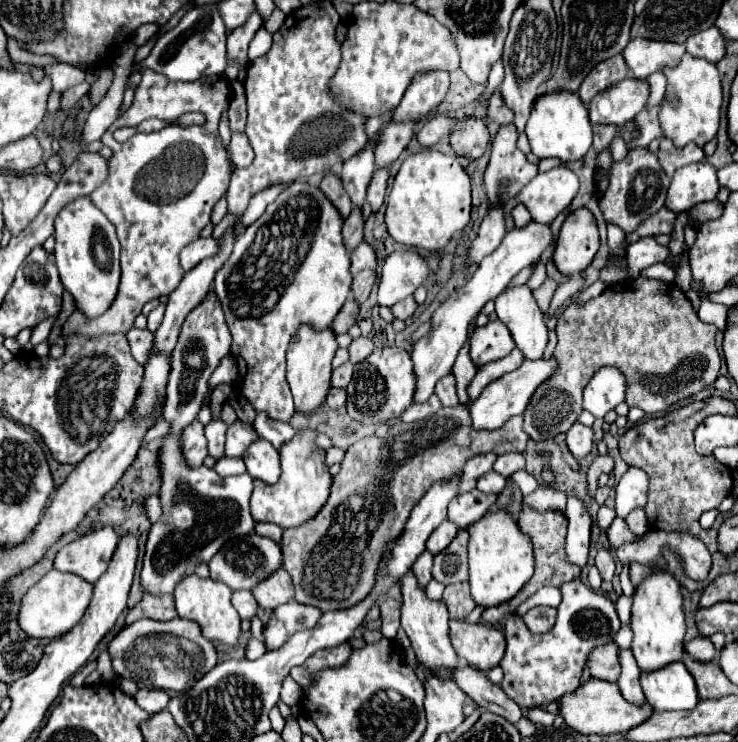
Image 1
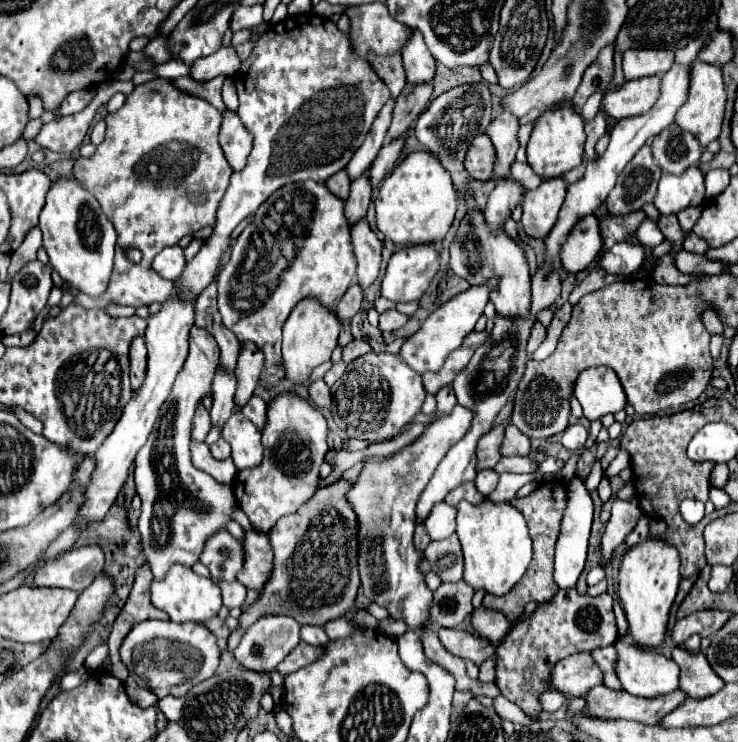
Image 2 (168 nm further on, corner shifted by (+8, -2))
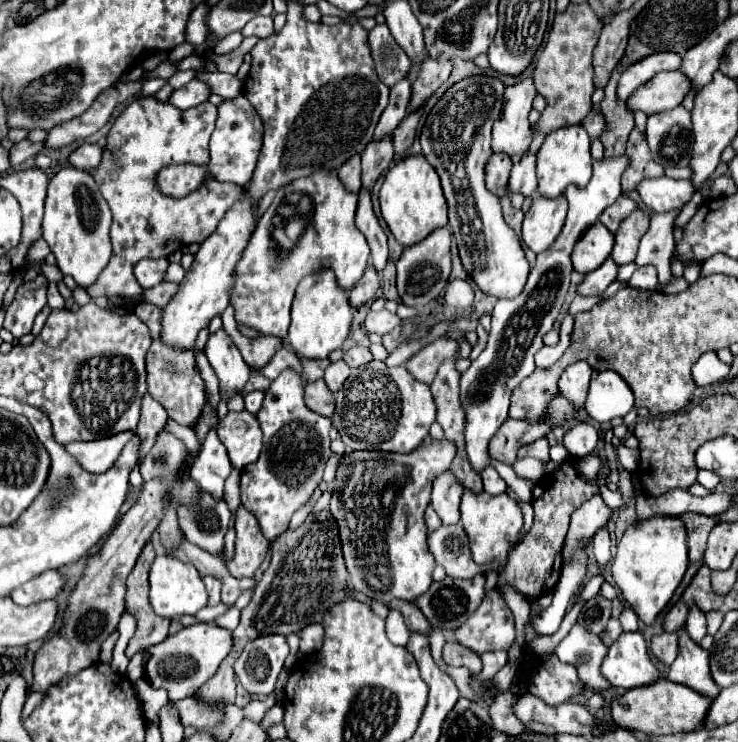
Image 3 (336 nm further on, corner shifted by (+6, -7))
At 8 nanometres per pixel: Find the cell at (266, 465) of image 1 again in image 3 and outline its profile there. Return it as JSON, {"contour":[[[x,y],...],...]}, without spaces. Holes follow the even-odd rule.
{"contour":[[[249,411],[227,413],[225,419],[217,425],[217,435],[225,445],[235,469],[255,463],[261,453],[261,427],[257,417]]]}

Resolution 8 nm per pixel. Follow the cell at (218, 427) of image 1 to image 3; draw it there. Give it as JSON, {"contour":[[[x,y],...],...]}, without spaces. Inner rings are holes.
{"contour":[[[223,329],[211,333],[205,343],[205,355],[219,377],[225,401],[237,395],[245,387],[251,369],[243,361],[233,339]]]}

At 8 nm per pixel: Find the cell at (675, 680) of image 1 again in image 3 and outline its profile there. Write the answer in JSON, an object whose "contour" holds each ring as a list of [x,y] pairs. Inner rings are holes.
{"contour":[[[639,631],[621,633],[601,663],[601,675],[613,687],[623,689],[643,687],[659,679],[659,671],[653,665],[647,643]]]}

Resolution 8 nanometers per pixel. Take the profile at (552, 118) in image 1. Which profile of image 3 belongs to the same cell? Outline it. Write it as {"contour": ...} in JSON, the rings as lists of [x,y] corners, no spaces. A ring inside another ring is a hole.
{"contour":[[[581,125],[565,127],[559,131],[553,131],[545,137],[543,147],[537,153],[537,175],[539,175],[539,195],[541,197],[559,197],[565,193],[569,185],[585,187],[591,179],[593,159],[589,153],[589,135]]]}

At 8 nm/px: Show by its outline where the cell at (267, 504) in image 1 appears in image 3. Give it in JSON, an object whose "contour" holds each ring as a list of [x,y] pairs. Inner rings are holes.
{"contour":[[[285,369],[271,383],[257,419],[263,431],[263,451],[257,463],[249,463],[241,473],[241,503],[253,511],[263,535],[273,541],[287,531],[291,515],[307,503],[321,483],[325,463],[331,457],[331,421],[307,409],[303,401],[303,379],[293,369]]]}

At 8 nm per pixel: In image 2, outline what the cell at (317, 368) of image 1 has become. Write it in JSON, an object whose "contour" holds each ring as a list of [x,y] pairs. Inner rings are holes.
{"contour":[[[307,300],[293,310],[293,314],[287,318],[283,326],[283,366],[285,366],[285,378],[299,386],[309,386],[309,374],[319,364],[331,360],[331,352],[337,346],[339,336],[339,320],[335,312],[325,312],[323,306],[317,306],[317,302]]]}

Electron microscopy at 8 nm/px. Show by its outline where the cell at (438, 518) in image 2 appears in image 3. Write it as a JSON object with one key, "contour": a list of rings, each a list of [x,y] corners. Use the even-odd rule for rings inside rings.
{"contour":[[[451,471],[441,473],[433,481],[431,505],[435,507],[435,511],[441,517],[443,525],[453,525],[453,523],[459,521],[461,495],[463,495],[463,485],[455,479],[455,475]]]}

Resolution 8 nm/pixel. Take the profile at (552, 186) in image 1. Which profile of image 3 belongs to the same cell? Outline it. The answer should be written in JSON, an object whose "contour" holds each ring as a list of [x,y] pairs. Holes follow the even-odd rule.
{"contour":[[[563,195],[557,199],[535,197],[523,221],[525,245],[533,253],[545,251],[563,229],[565,215],[567,215],[567,199]]]}

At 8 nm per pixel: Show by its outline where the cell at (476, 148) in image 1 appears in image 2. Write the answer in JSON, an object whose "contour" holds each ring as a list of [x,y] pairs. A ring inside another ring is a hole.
{"contour":[[[487,134],[473,138],[463,164],[469,176],[475,180],[489,180],[493,176],[493,144]]]}

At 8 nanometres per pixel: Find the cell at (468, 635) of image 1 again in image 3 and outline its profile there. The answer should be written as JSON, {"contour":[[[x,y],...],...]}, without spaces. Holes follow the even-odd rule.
{"contour":[[[455,641],[445,643],[443,647],[443,661],[451,667],[467,667],[471,673],[481,673],[481,659],[473,651],[467,651]]]}

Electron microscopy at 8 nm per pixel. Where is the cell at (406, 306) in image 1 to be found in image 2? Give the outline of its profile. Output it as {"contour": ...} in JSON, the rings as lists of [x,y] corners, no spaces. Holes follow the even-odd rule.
{"contour":[[[393,308],[393,310],[387,310],[379,316],[379,328],[383,332],[391,332],[391,330],[397,330],[397,328],[405,326],[407,320],[409,320],[409,316],[405,316],[405,314],[401,314],[399,310]]]}

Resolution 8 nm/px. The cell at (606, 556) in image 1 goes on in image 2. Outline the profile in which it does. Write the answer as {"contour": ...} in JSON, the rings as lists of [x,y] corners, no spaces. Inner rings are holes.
{"contour":[[[633,498],[631,502],[625,500],[615,500],[611,508],[611,520],[607,522],[607,530],[601,538],[601,560],[603,566],[609,562],[613,550],[633,532],[641,518],[641,508],[639,500]]]}

